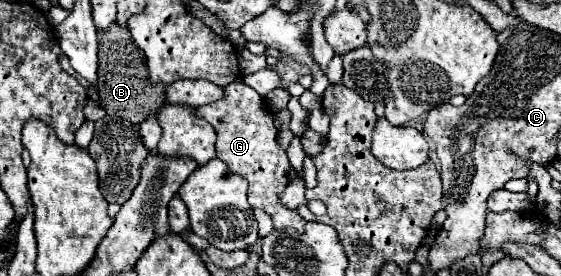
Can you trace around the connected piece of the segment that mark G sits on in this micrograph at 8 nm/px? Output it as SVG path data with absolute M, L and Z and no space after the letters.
M240 77L224 87L224 97L220 101L208 103L198 107L196 117L206 119L218 135L216 141L216 155L224 161L234 173L242 175L250 187L248 187L248 203L252 209L262 209L272 217L274 229L296 229L298 233L304 233L306 221L298 215L296 209L288 209L282 205L280 195L284 193L288 185L288 171L292 169L286 151L278 145L276 135L278 129L274 125L274 115L266 107L264 97L260 97L252 87L248 87Z

